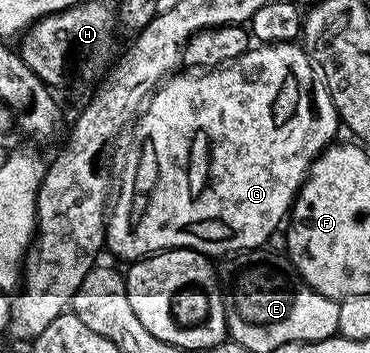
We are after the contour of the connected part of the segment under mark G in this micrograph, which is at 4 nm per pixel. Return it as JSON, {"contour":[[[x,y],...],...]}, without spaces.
{"contour":[[[292,41],[275,45],[258,43],[235,61],[229,61],[228,64],[220,65],[216,69],[202,71],[197,75],[186,71],[181,75],[171,76],[154,90],[144,106],[144,111],[139,112],[132,126],[134,146],[127,151],[126,158],[122,161],[122,182],[119,185],[117,182],[116,196],[108,213],[105,248],[111,249],[116,256],[123,257],[126,263],[133,263],[149,257],[152,253],[161,253],[164,249],[195,249],[197,253],[207,255],[233,255],[265,246],[269,242],[266,240],[277,231],[278,224],[280,229],[287,220],[290,206],[293,205],[298,190],[310,171],[310,164],[337,138],[334,136],[337,135],[338,129],[340,130],[338,112],[332,103],[330,92],[326,90],[326,82],[322,80],[305,48]]]}

